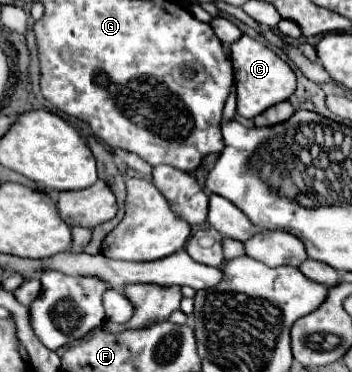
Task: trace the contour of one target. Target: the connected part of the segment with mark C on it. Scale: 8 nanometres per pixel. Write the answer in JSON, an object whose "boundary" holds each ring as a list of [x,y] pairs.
{"boundary":[[[243,35],[241,39],[229,45],[229,51],[231,51],[231,61],[233,61],[233,71],[235,71],[239,115],[253,119],[255,115],[263,113],[267,107],[291,97],[291,93],[295,91],[295,73],[281,57],[277,57],[263,43],[251,39],[249,35]]]}

